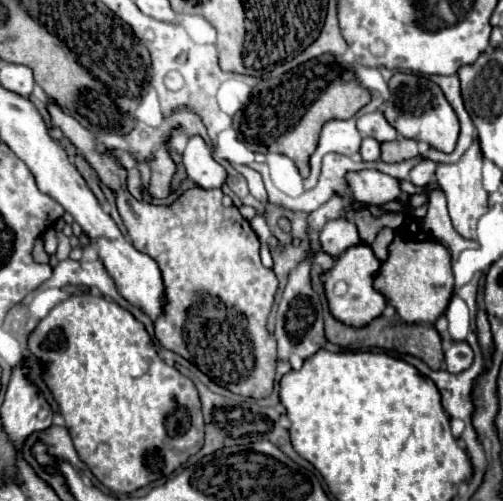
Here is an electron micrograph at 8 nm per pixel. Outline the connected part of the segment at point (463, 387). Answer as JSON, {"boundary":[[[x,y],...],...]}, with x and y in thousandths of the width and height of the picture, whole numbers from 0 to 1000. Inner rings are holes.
{"boundary":[[[948,703],[944,723],[936,727],[936,735],[928,735],[913,747],[897,747],[889,739],[857,739],[845,723],[837,723],[833,715],[821,715],[821,711],[797,711],[797,715],[809,719],[813,727],[821,727],[841,750],[849,750],[865,762],[865,770],[877,782],[877,802],[881,802],[885,822],[897,834],[917,834],[924,842],[924,858],[920,858],[917,870],[948,870],[940,850],[936,850],[936,826],[940,826],[936,774],[944,766],[944,754],[960,739],[956,703]]]}

